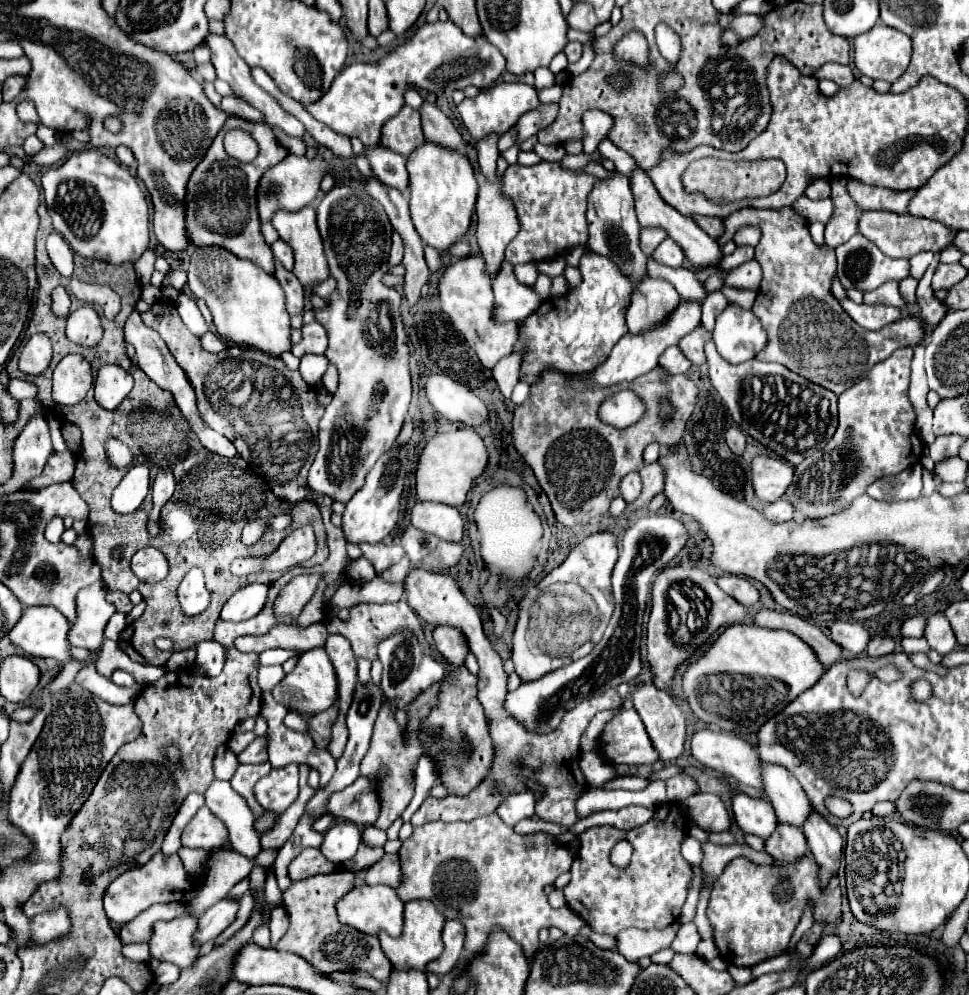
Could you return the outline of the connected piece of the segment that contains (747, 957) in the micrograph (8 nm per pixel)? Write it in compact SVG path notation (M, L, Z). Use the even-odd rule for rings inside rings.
M736 857L716 879L708 919L716 933L716 947L724 961L736 967L752 967L788 949L792 933L802 917L804 905L812 901L815 923L841 921L841 890L838 879L831 879L823 892L818 880L818 865L772 865L762 867L746 857Z

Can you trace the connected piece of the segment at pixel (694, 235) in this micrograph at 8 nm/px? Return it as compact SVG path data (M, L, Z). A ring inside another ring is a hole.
M636 167L630 175L630 189L634 195L634 203L636 203L636 213L638 213L638 221L642 227L662 227L668 231L668 235L684 249L688 261L694 267L706 267L706 265L718 265L718 261L722 259L722 249L716 243L716 239L708 237L690 217L684 217L682 213L678 213L674 207L670 207L668 203L664 203L664 199L660 197L660 193L656 193L656 187L652 185L652 181L646 177L646 173Z

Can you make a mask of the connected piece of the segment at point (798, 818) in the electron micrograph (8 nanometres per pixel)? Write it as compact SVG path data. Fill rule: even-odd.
M764 763L762 779L764 779L764 793L774 805L778 821L796 825L798 829L802 829L806 817L810 817L812 813L812 805L804 789L800 789L800 783L796 781L796 777L790 775L780 765Z

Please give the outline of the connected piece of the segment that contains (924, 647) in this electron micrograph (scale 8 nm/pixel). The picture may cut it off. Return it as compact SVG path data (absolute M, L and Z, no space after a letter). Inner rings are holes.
M902 639L900 645L906 653L928 653L930 651L928 641L924 641L924 639Z

